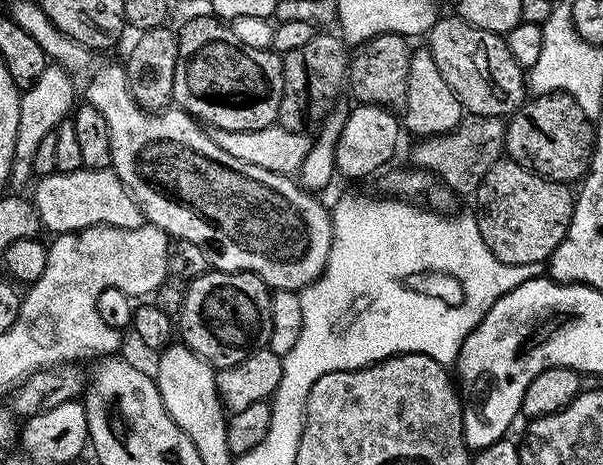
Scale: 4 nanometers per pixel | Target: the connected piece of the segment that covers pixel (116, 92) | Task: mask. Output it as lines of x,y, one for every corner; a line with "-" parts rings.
124,64
105,65
89,81
89,86
85,89
84,100
103,119
107,122
107,132
111,135
111,159
113,160
111,168
119,175
121,182
127,187
127,191
135,199
135,203
141,209
141,216
148,224
161,228
163,232
168,233
170,238
178,242
189,241
195,247
199,247
205,253
210,266
214,270
223,273
254,273
265,280
270,290
274,289
292,289
300,291
312,285
319,279
319,275
325,270
327,255
331,251
331,239
333,238
333,218
328,208
324,209
316,201
312,192
306,191
292,176
276,173
275,171
263,171
263,167
252,166
250,163
240,162
232,155
227,155
226,151
217,147
212,142
210,134
199,128
198,122
190,117
188,113
176,107
168,107
160,112
149,112
141,109
132,97
128,89
128,77
125,74

